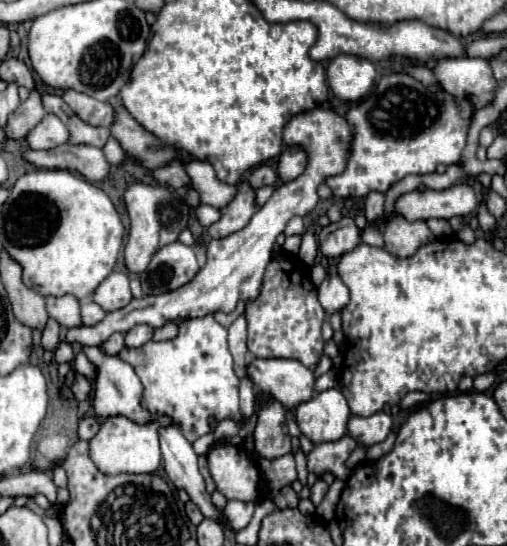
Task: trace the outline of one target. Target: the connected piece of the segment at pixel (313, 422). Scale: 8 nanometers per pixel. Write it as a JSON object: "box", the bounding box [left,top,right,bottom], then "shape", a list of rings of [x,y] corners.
{"box":[296,387,350,443],"shape":[[[338,387],[326,389],[296,407],[296,421],[312,443],[338,441],[346,435],[350,407]]]}

